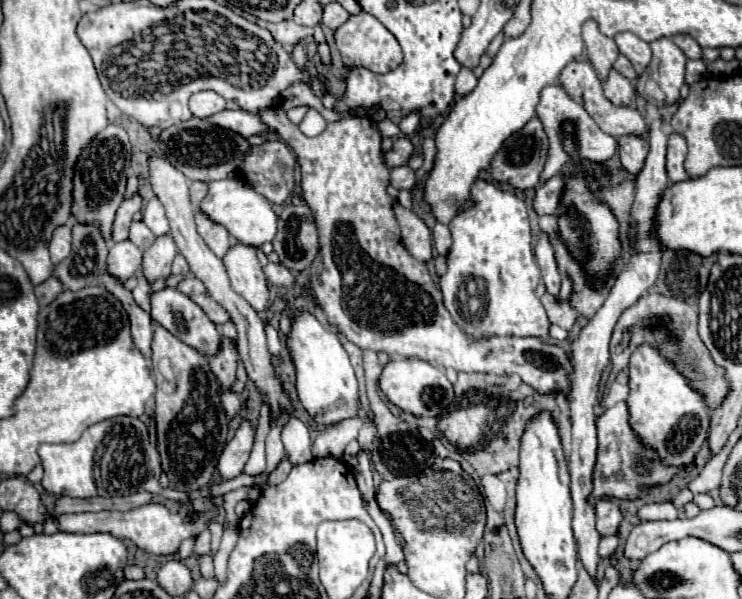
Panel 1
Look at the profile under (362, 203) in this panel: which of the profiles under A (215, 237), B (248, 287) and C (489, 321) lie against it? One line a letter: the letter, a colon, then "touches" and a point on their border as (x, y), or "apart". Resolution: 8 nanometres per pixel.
A: apart
B: apart
C: touches (479, 335)

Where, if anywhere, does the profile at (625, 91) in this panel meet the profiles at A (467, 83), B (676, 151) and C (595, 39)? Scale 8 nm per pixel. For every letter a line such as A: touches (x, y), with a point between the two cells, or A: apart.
A: apart
B: apart
C: touches (607, 74)

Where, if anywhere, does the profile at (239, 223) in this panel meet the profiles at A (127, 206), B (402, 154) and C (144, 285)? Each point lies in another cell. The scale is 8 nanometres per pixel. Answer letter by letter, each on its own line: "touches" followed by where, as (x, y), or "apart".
A: apart
B: apart
C: apart

